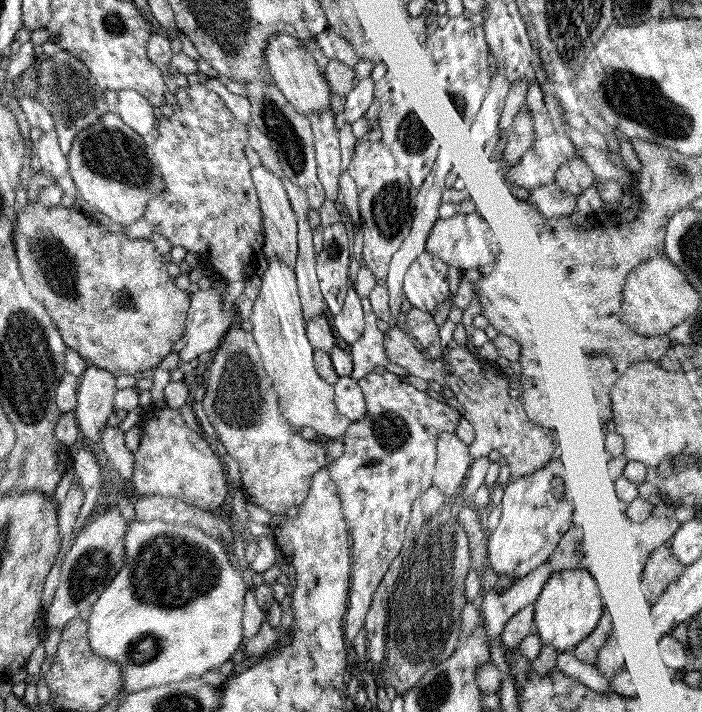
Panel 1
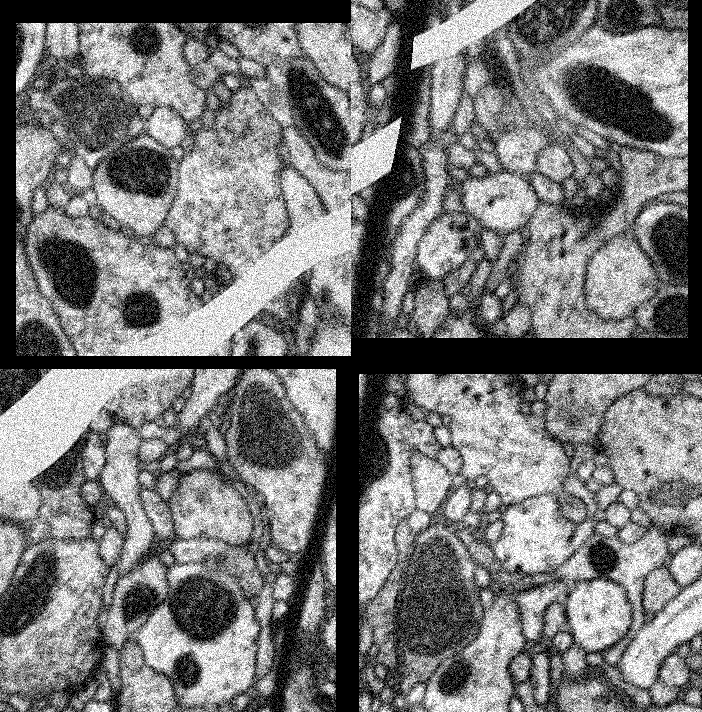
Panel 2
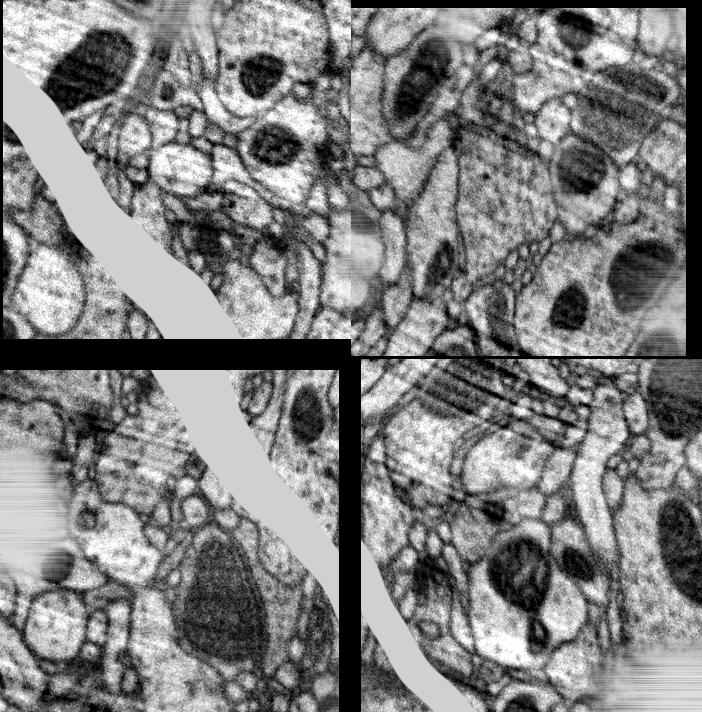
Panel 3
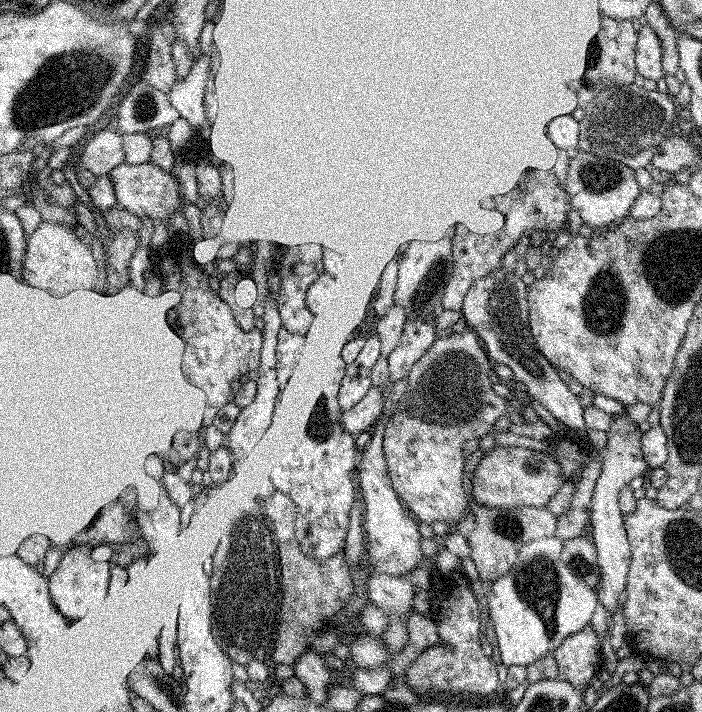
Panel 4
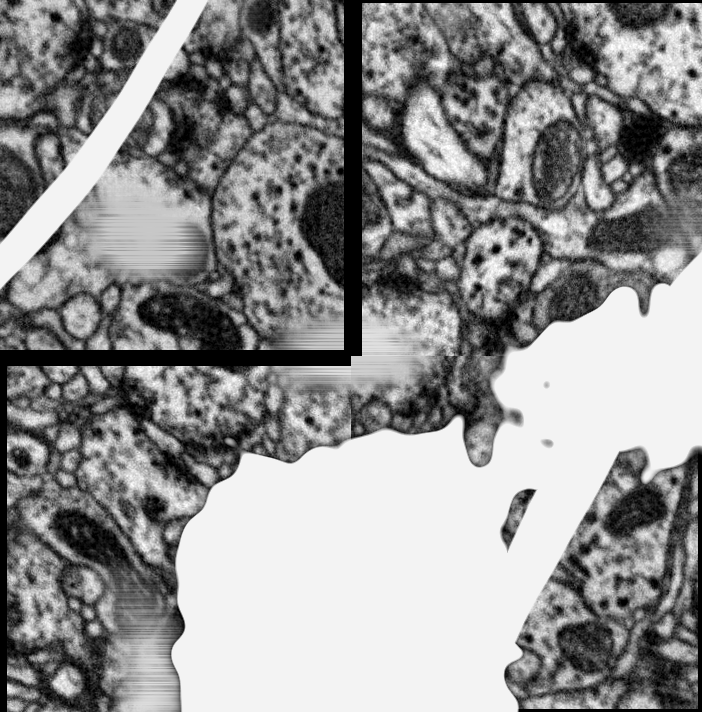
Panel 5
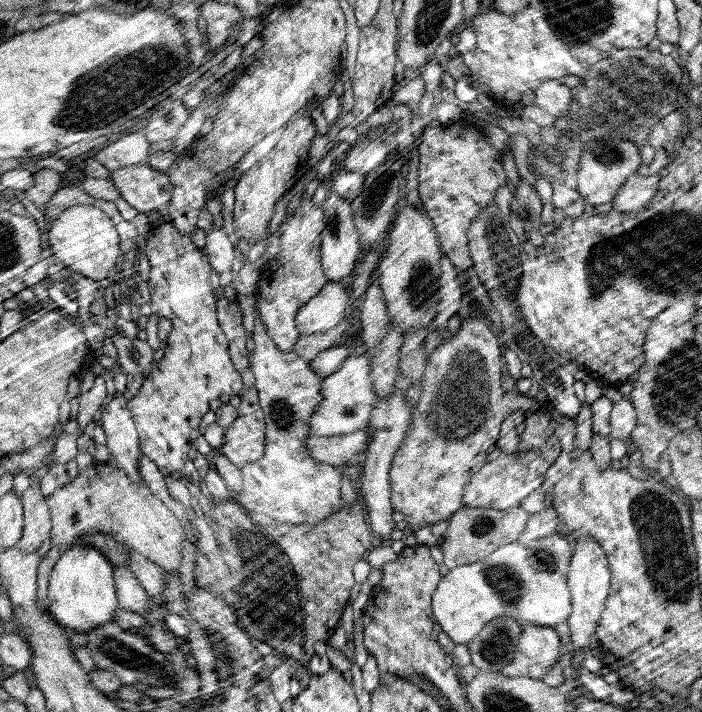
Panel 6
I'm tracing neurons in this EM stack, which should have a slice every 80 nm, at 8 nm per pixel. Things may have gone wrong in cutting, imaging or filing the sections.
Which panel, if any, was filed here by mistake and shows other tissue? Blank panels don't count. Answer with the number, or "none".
5

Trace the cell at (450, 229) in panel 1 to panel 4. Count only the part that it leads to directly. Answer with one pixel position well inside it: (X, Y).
(146, 190)

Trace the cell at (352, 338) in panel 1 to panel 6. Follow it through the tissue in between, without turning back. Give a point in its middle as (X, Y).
(324, 310)

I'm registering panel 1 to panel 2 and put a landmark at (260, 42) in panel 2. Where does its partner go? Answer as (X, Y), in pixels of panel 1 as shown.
(223, 50)

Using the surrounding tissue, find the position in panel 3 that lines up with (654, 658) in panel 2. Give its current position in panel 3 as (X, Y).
(1, 666)

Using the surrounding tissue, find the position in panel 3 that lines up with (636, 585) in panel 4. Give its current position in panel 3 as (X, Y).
(631, 590)

